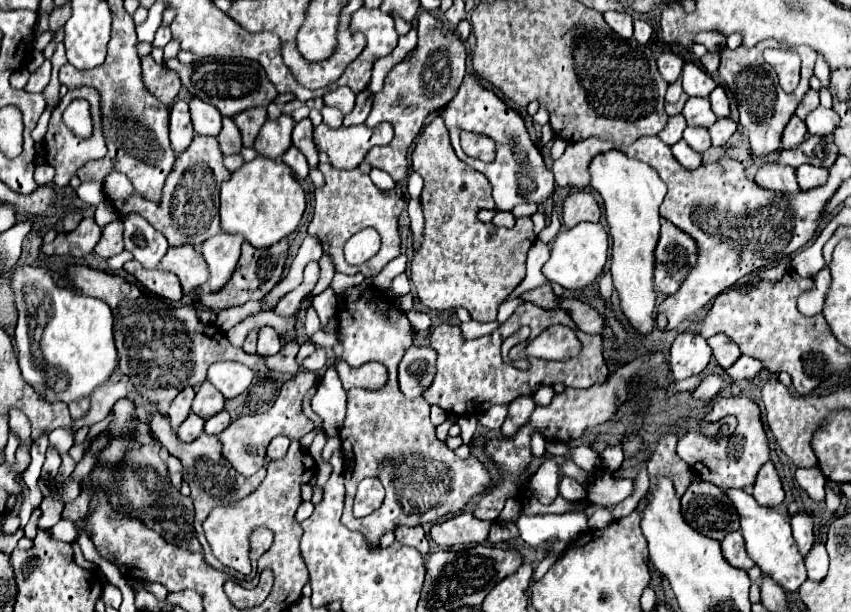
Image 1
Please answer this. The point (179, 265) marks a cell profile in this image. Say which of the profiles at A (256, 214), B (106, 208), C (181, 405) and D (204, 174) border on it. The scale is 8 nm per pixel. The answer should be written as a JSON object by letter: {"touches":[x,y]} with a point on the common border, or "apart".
{"A":"apart","B":"apart","C":"apart","D":{"touches":[186,243]}}

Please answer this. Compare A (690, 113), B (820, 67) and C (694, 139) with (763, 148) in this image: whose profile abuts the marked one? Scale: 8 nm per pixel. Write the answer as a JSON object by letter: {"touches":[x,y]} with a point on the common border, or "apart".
{"A":"apart","B":{"touches":[814,64]},"C":"apart"}

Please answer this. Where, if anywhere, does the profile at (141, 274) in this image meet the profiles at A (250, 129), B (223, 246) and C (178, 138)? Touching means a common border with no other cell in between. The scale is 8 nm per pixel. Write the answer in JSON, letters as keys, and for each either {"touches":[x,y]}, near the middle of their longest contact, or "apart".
{"A":"apart","B":"apart","C":"apart"}

